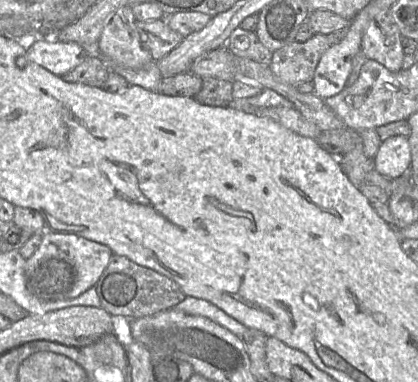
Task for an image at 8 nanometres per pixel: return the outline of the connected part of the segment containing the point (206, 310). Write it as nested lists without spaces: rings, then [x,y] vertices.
[[[186,296],[181,303],[173,308],[182,311],[185,314],[206,317],[228,329],[240,338],[242,338],[244,332],[247,330],[247,327],[239,321],[226,314],[214,304],[203,299]]]

